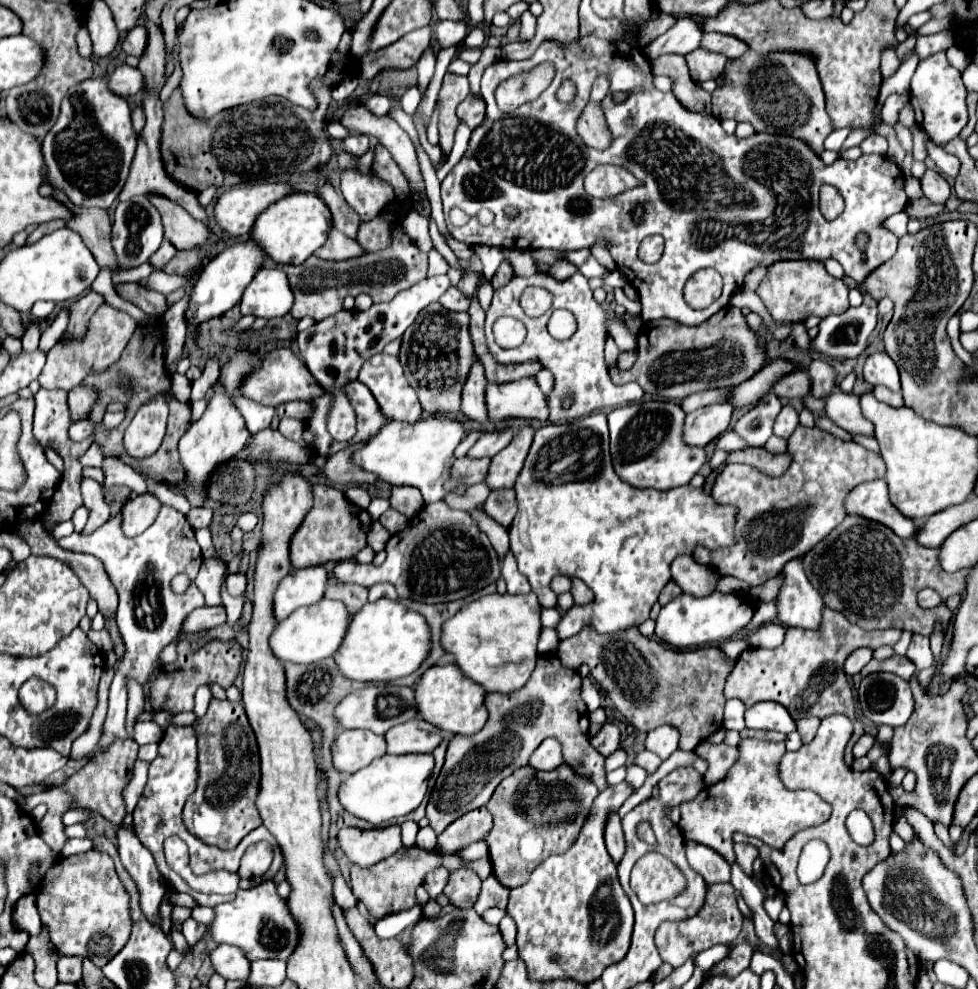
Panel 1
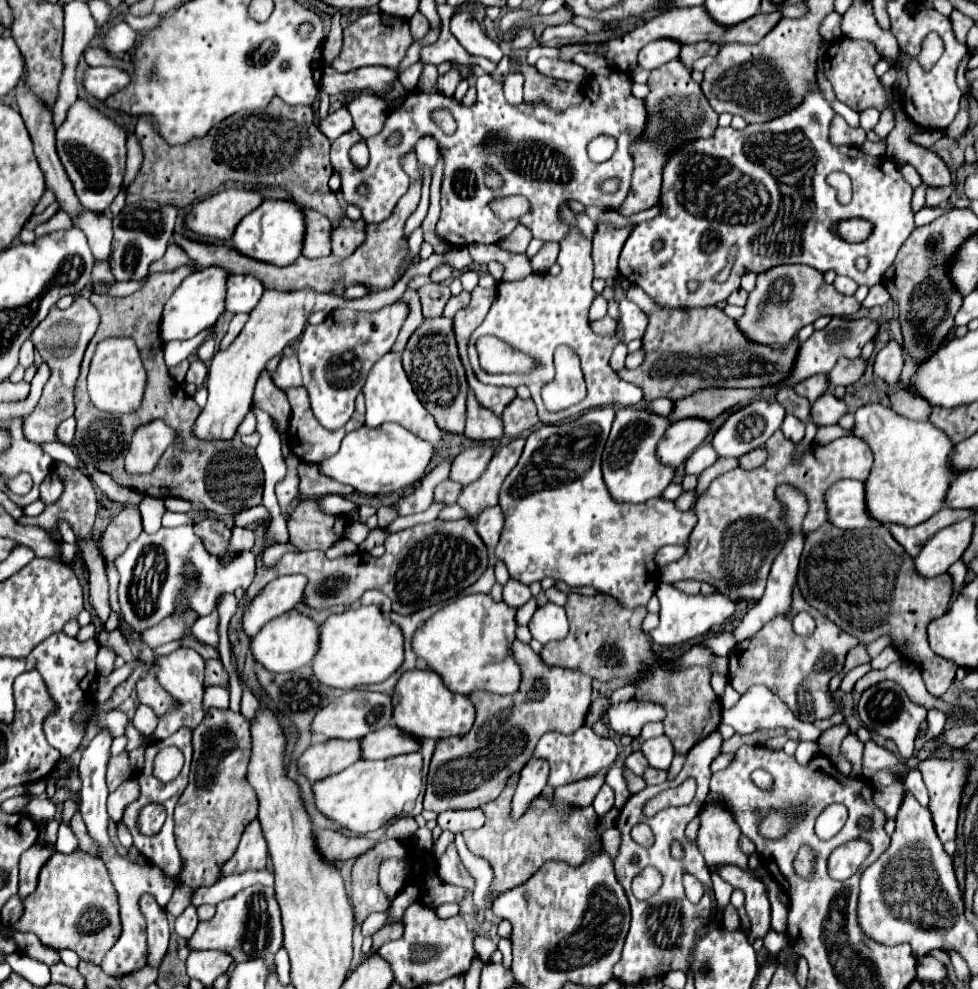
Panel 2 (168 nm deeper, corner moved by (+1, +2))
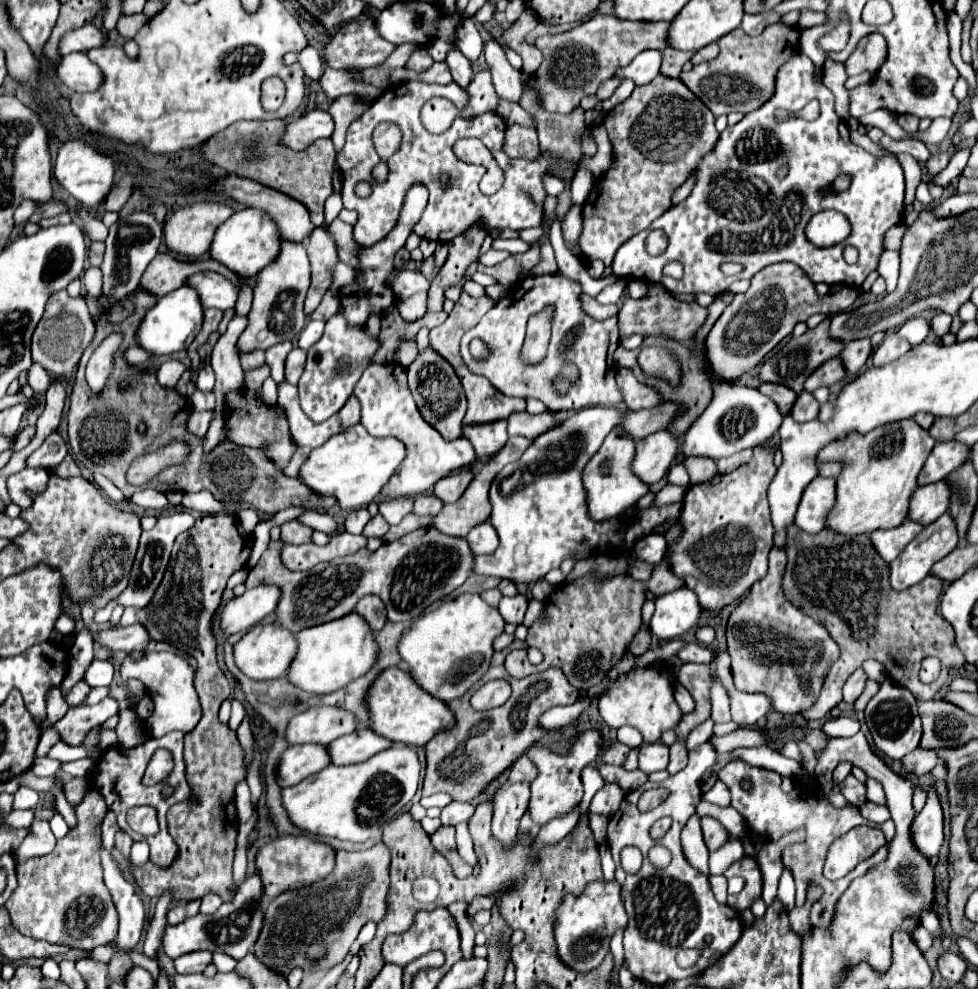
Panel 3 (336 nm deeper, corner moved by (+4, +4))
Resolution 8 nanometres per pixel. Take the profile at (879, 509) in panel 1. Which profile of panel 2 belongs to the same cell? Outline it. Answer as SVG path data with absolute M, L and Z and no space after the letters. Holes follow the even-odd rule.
M841 479L825 495L827 499L827 521L841 529L863 529L863 527L883 527L867 513L865 483L855 479Z

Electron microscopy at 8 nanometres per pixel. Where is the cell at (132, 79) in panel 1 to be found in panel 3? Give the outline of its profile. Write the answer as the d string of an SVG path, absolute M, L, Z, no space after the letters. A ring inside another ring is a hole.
M74 51L60 59L58 79L72 91L96 91L102 85L100 69L86 57L86 53Z

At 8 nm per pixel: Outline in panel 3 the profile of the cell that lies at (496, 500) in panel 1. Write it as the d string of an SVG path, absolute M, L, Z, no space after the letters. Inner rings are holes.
M490 521L474 527L466 539L468 539L468 545L472 547L472 555L490 555L498 547L498 535L490 525Z

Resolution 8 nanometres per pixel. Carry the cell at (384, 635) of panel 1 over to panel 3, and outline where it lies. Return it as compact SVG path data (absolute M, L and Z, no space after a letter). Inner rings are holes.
M350 613L336 621L304 629L296 635L296 643L298 649L290 663L286 679L294 687L300 687L302 691L314 695L326 695L348 685L352 679L364 675L378 657L378 645L374 633L358 613Z

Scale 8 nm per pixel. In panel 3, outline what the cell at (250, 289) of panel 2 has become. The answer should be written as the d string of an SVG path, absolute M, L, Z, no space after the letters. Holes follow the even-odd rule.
M198 271L196 275L190 275L184 281L184 285L196 289L204 309L214 307L214 309L226 311L234 307L238 297L238 289L226 277L214 271Z

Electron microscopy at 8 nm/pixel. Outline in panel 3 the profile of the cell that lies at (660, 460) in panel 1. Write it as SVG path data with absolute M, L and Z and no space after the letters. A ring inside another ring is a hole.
M614 429L602 443L602 447L592 455L588 465L582 471L582 483L586 489L586 503L590 517L594 521L604 521L618 517L624 509L632 507L640 497L648 493L648 485L642 483L632 471L630 463L634 457L634 439L628 439L622 435L620 429Z

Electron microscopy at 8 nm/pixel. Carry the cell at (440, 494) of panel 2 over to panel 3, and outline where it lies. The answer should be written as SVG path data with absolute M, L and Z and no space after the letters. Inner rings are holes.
M422 495L422 497L418 497L418 499L414 499L414 509L412 509L412 513L414 515L438 515L438 511L442 509L442 503L436 499L436 497L432 497L432 495Z

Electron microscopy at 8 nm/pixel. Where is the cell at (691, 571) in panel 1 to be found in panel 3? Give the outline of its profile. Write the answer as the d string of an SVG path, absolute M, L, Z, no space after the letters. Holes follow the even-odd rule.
M658 533L644 535L634 547L634 555L652 565L658 565L664 559L664 553L666 553L666 539L664 535Z

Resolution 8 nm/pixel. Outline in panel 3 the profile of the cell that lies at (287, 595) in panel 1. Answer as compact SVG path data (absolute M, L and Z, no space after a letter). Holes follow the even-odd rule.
M260 585L244 591L240 597L230 599L220 611L220 629L224 635L244 633L260 623L276 609L280 589L272 585Z

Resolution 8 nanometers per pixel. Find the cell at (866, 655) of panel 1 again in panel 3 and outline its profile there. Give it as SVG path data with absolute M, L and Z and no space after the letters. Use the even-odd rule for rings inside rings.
M856 669L856 671L848 677L848 681L844 683L844 701L852 705L852 703L858 699L858 695L864 691L866 681L868 681L868 677L866 677L864 669Z

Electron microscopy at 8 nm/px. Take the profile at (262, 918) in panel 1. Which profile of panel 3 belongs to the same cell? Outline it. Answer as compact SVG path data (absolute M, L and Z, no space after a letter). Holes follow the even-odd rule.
M250 875L246 877L246 881L238 887L236 897L230 903L224 903L214 915L194 915L192 919L186 919L184 923L178 925L168 925L164 931L164 953L170 959L176 959L184 953L192 953L192 951L218 951L218 953L226 953L234 959L242 959L252 945L258 939L262 921L264 921L264 913L260 909L260 901L262 901L262 883L258 875Z

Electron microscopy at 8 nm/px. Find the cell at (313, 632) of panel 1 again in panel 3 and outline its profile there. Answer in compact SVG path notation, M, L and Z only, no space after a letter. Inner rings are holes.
M270 623L270 625L256 625L252 627L240 641L234 643L234 663L236 667L250 679L262 681L262 679L278 679L284 677L292 657L296 653L296 639L294 635L280 627L278 623Z

